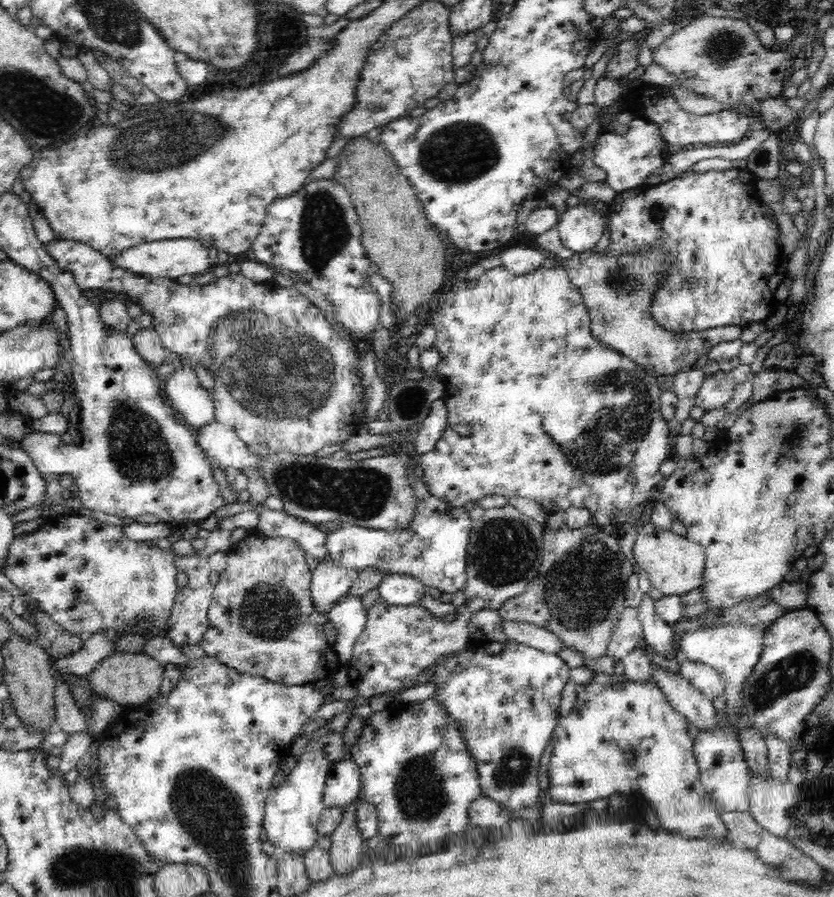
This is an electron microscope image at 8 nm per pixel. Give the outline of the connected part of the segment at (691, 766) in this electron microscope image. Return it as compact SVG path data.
M652 678L646 682L625 681L602 687L596 681L576 686L574 710L560 718L552 738L552 755L547 772L550 798L556 803L589 804L616 794L640 794L656 811L662 828L680 832L684 838L714 838L730 841L729 829L710 794L699 779L699 768L692 752L694 740L688 736L688 723L666 699Z

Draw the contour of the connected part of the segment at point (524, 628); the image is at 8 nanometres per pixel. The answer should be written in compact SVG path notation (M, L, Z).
M502 620L501 629L506 638L516 639L518 643L525 643L538 650L557 654L562 647L568 647L552 631L529 622Z

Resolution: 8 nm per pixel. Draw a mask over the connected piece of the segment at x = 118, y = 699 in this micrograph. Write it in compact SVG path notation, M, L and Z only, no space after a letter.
M115 651L108 660L102 661L92 673L87 674L86 678L92 690L100 697L110 699L124 708L135 708L152 700L161 687L163 672L163 665L151 656Z

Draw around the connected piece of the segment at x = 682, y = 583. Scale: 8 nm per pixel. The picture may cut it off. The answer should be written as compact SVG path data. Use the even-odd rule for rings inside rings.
M648 524L638 530L638 538L636 538L633 549L636 562L648 573L652 587L658 588L663 596L674 594L681 596L703 583L706 562L704 548L687 536L684 537L672 530L663 530Z

